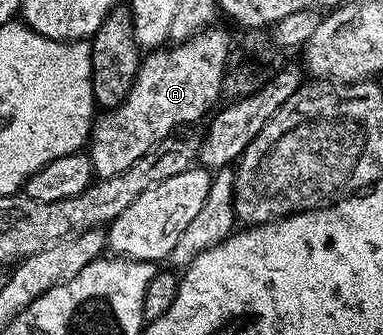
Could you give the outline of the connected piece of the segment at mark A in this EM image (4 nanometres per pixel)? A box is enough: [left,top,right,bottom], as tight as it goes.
[89,26,231,177]

